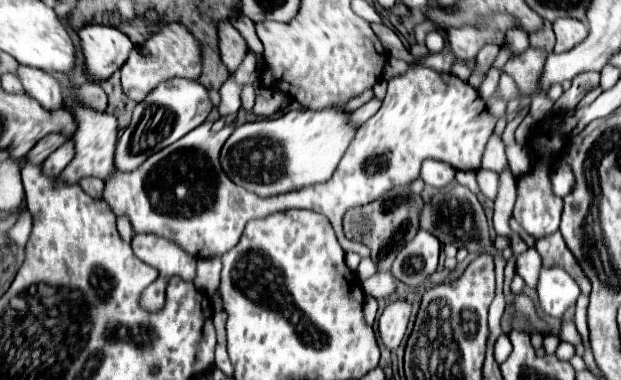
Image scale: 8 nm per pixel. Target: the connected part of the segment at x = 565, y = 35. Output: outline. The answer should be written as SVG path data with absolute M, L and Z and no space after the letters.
M559 18L553 22L553 30L557 36L557 44L553 52L567 52L581 44L587 36L587 24L571 18Z

